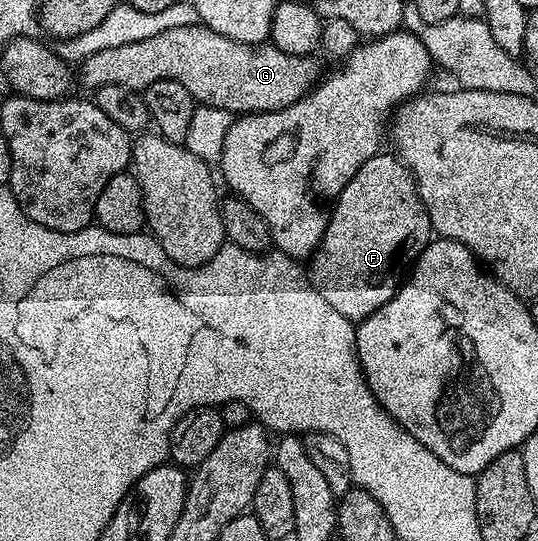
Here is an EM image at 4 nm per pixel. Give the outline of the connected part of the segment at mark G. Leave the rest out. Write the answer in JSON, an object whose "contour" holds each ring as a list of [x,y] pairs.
{"contour":[[[199,24],[170,27],[170,31],[162,31],[151,39],[98,51],[79,62],[78,77],[92,91],[106,84],[143,91],[150,87],[150,83],[170,79],[182,83],[182,87],[186,87],[201,105],[225,109],[233,115],[247,115],[278,111],[298,103],[298,99],[315,89],[321,80],[322,72],[316,60],[315,56],[286,55],[286,51],[278,51],[278,47],[271,43],[238,43]]]}

